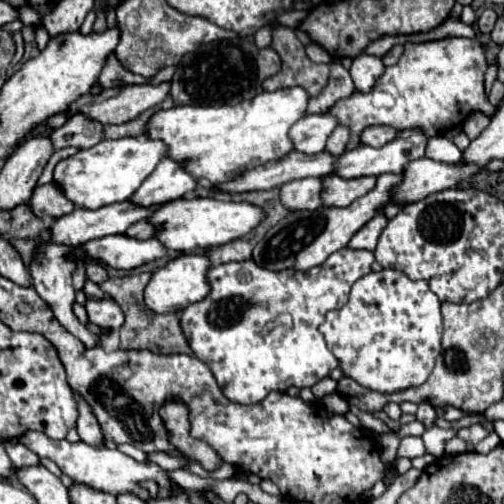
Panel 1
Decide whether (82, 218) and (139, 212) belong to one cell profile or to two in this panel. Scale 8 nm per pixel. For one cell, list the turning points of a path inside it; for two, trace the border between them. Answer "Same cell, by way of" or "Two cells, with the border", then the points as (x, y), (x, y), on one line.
Same cell, by way of (112, 217)

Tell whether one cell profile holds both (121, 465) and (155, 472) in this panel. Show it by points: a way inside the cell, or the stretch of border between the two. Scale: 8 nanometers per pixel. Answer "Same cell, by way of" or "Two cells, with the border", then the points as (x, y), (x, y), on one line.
Same cell, by way of (138, 471)

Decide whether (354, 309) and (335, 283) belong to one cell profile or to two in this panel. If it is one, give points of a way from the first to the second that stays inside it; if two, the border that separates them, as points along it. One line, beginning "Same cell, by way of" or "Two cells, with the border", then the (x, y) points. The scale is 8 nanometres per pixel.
Two cells, with the border (339, 367), (338, 359), (330, 351), (324, 335), (320, 333), (320, 325), (324, 323), (328, 311), (341, 309), (348, 302), (352, 285), (372, 271)

